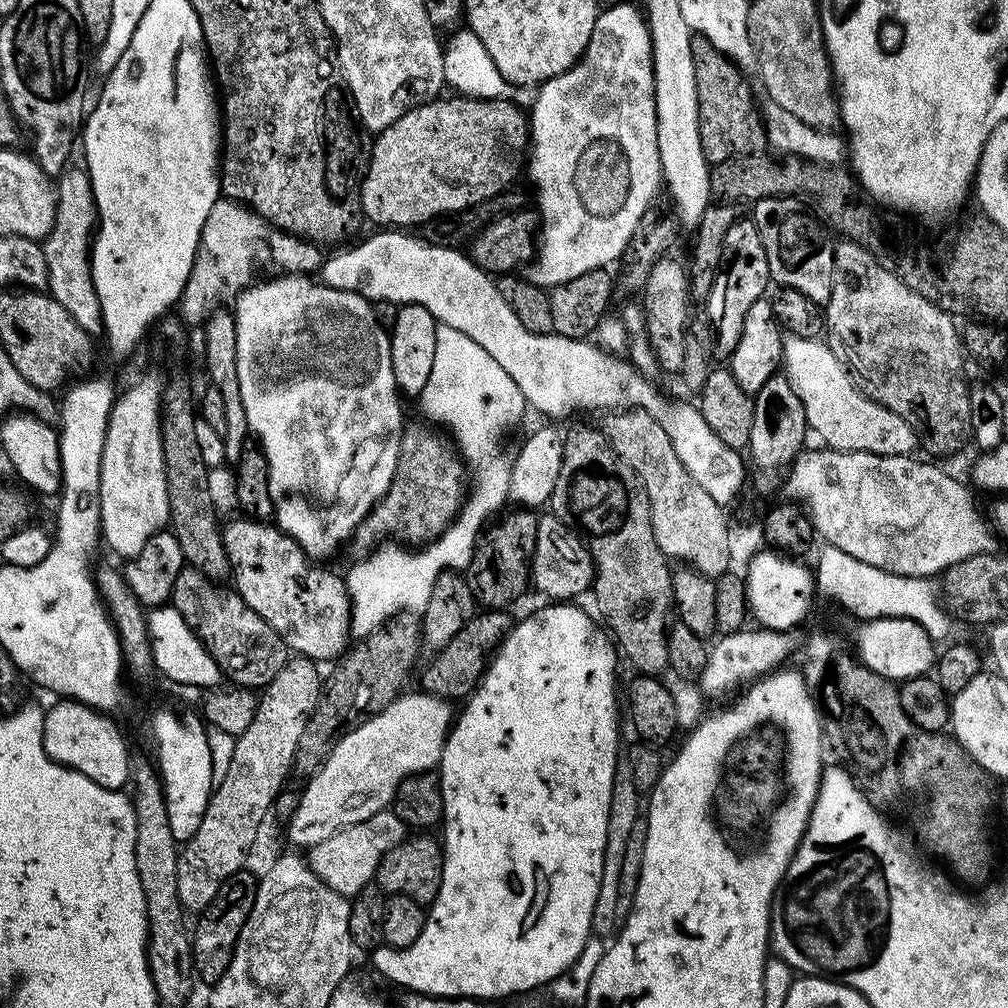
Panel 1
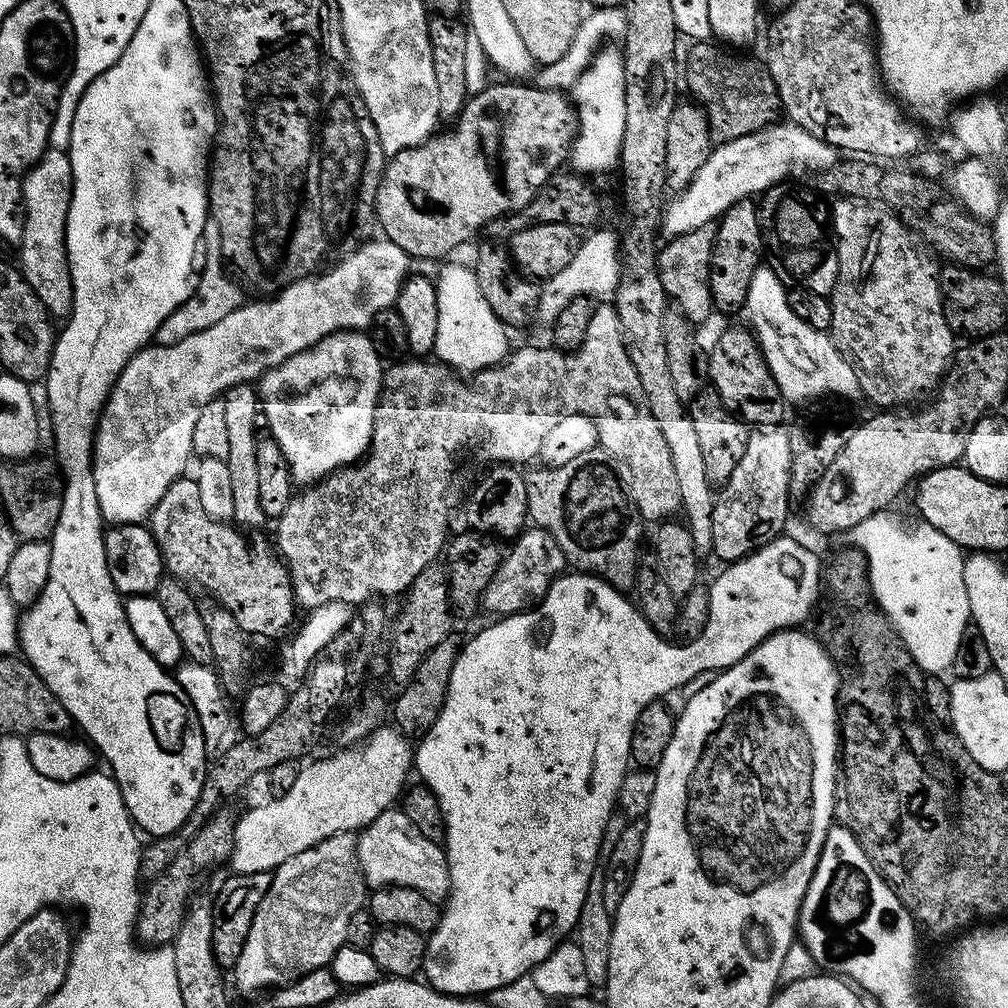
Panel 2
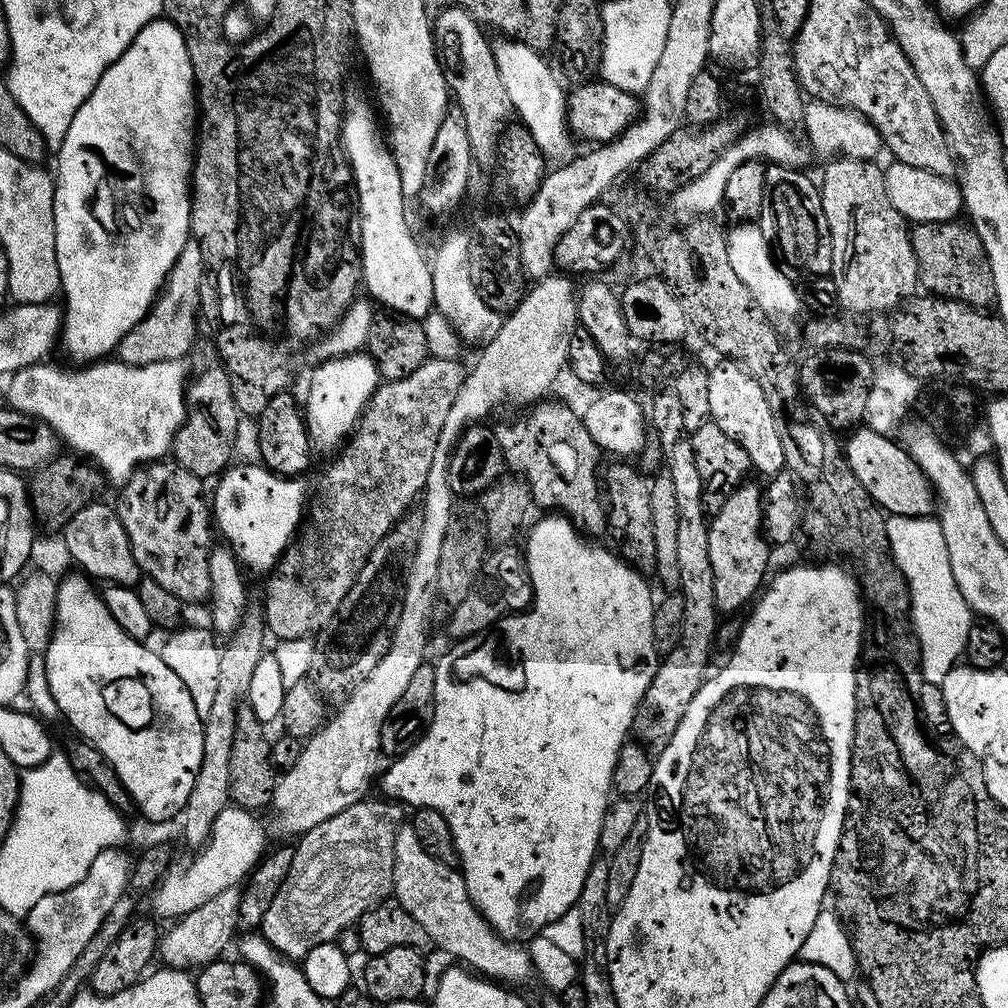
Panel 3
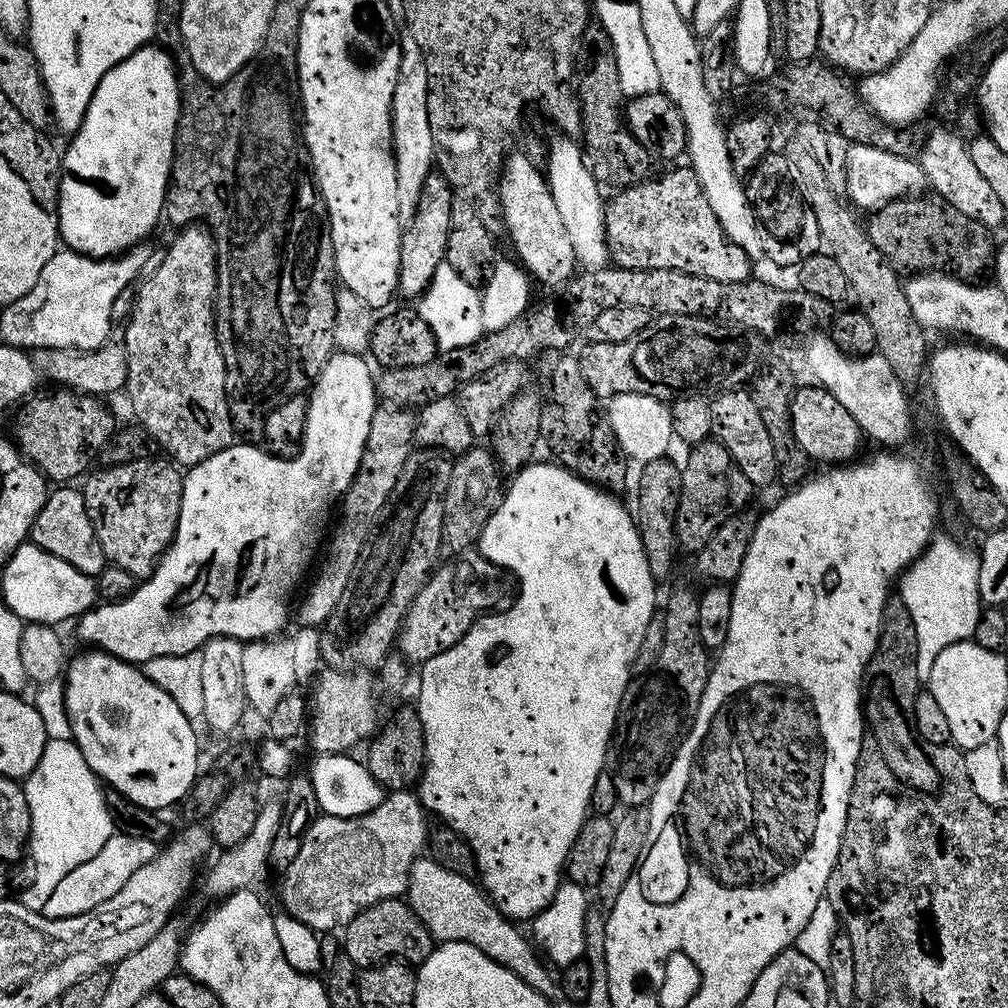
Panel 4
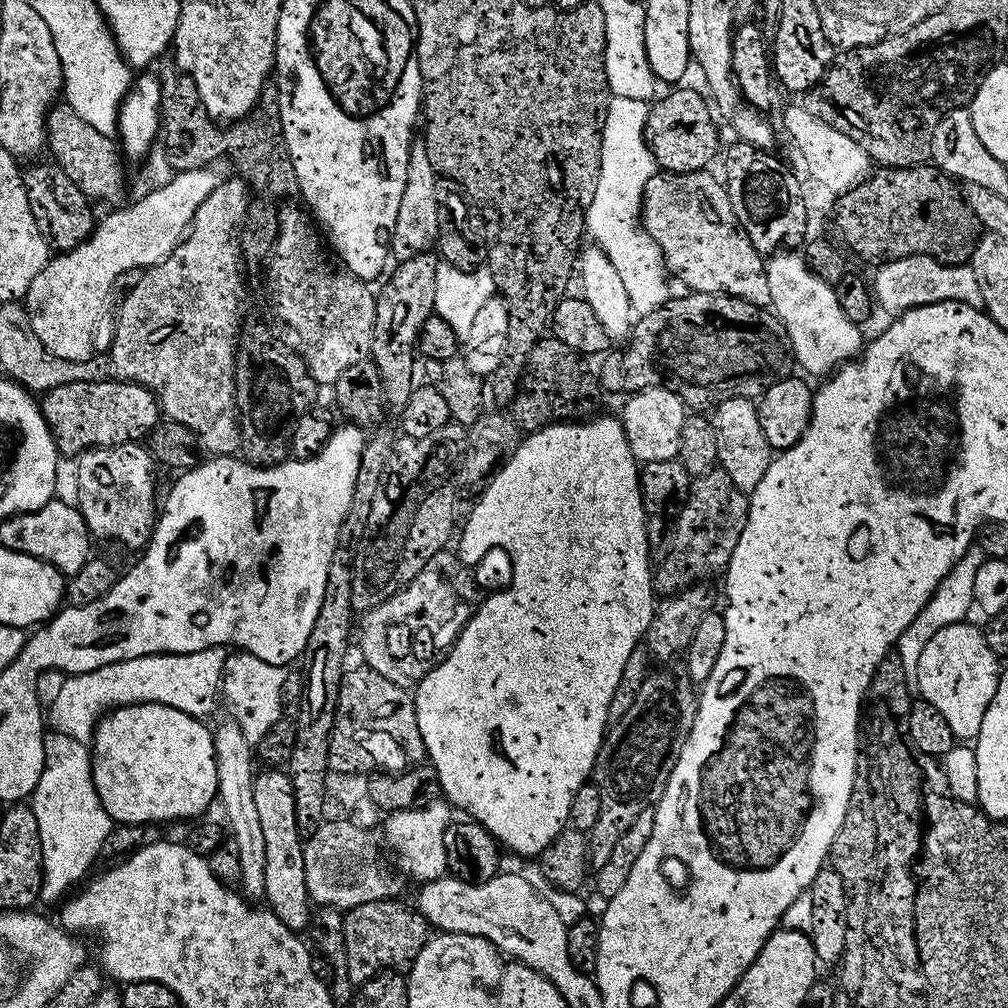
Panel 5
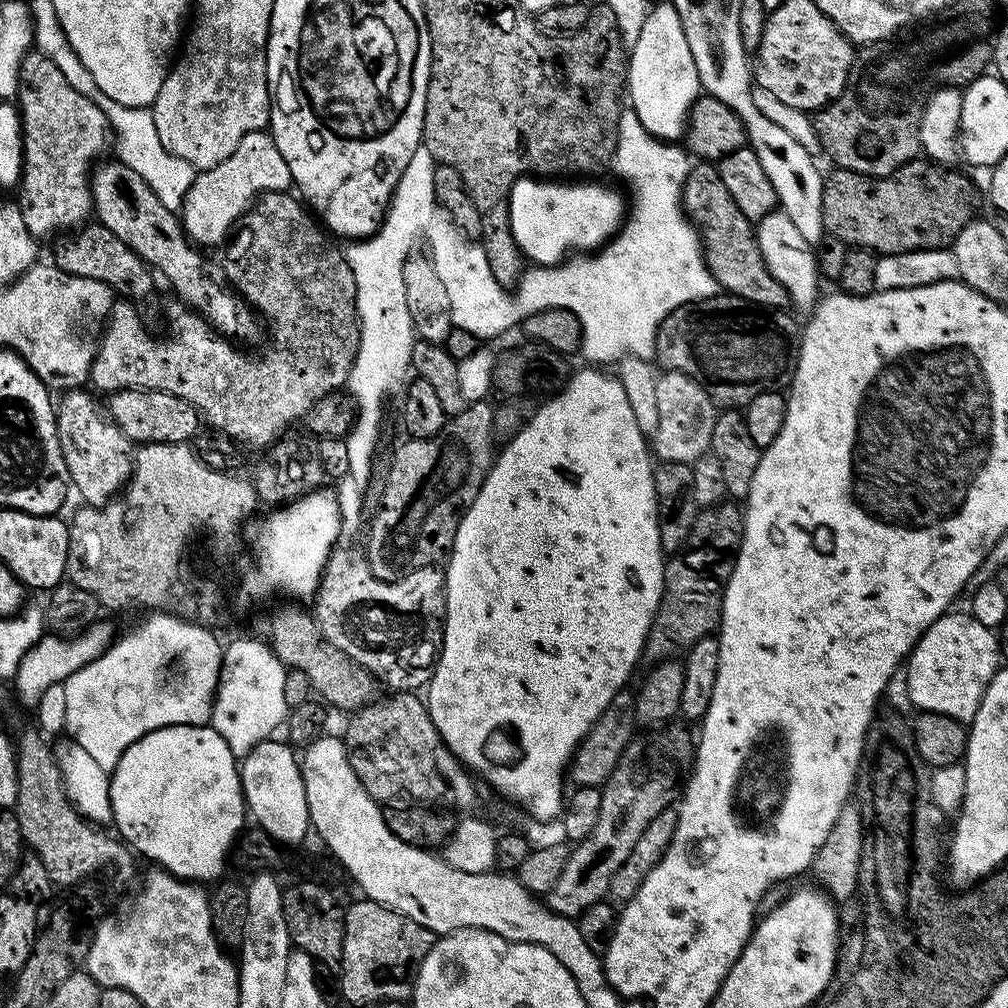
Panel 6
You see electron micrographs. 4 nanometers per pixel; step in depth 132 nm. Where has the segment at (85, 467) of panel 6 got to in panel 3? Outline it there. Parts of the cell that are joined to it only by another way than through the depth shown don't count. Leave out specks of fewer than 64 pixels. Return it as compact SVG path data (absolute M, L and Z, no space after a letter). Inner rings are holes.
M153 462L133 472L132 477L119 489L120 501L115 501L114 504L124 527L128 545L138 562L141 573L147 579L158 582L162 590L174 594L181 602L209 599L211 582L208 577L208 555L214 539L208 533L210 504L200 484L203 484L201 477L190 474L190 470L186 470L178 463Z

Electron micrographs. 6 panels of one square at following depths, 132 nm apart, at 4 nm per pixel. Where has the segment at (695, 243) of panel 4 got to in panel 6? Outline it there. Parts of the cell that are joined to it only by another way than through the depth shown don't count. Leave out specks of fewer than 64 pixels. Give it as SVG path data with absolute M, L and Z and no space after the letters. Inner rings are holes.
M700 162L693 167L684 184L682 203L688 219L700 233L704 261L725 293L741 296L750 304L762 304L766 308L784 310L789 307L788 291L770 274L762 258L753 221L746 219L742 210L734 206L734 198L730 198L730 190L726 190L726 185L722 183L719 167L715 163Z

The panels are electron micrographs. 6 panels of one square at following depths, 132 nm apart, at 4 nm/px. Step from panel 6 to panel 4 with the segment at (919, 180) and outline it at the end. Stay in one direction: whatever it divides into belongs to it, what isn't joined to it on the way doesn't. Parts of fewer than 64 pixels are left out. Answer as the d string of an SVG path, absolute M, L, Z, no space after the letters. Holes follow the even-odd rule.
M916 195L892 199L876 208L866 220L868 236L885 260L901 269L914 268L917 273L935 270L969 282L993 267L993 233L989 228L974 222L974 218L962 214L962 210L938 195Z

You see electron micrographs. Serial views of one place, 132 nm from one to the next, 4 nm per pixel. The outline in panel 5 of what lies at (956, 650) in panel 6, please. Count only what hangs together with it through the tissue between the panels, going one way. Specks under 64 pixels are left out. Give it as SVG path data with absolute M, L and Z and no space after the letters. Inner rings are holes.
M969 622L951 624L922 650L918 658L918 696L919 699L930 702L936 707L954 730L957 741L975 741L982 727L982 718L986 715L986 706L990 706L991 699L1000 689L1001 661L986 646L986 638L979 627Z

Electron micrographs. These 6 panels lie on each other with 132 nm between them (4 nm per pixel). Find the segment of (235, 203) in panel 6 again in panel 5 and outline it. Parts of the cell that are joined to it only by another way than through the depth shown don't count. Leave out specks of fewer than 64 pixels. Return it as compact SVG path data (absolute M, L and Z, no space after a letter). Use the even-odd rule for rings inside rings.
M209 166L176 172L170 182L149 187L149 192L137 204L109 211L112 213L93 227L91 236L83 244L49 259L38 278L30 282L26 307L34 334L40 336L42 346L50 354L63 360L93 359L96 323L106 308L116 279L123 272L135 273L161 264L179 246L194 218L194 210L206 202L210 190L220 185L222 173L218 169Z

